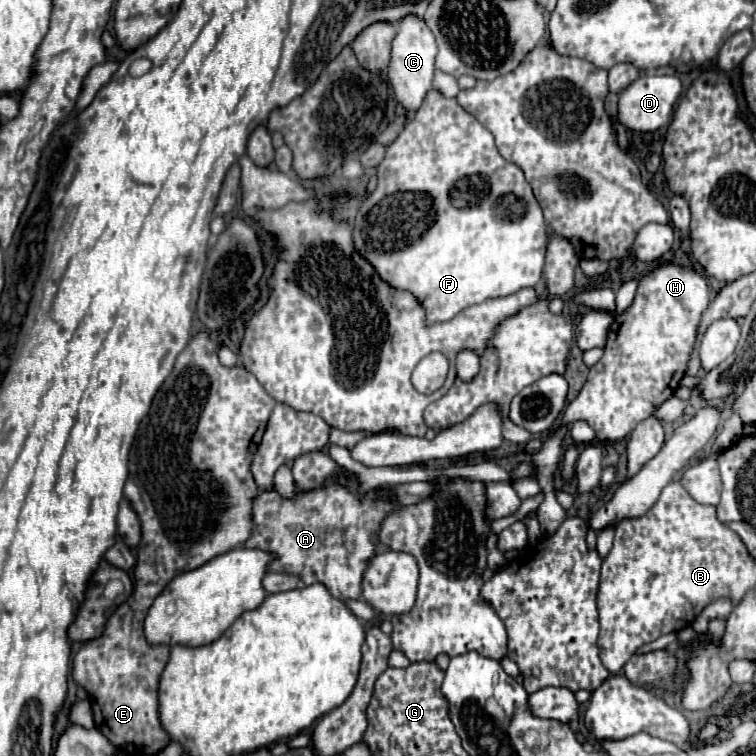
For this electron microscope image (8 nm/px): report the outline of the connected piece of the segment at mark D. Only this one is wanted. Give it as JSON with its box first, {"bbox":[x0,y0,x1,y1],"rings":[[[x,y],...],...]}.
{"bbox":[618,76,682,132],"rings":[[[640,76],[618,96],[618,122],[634,132],[654,132],[662,126],[668,126],[672,120],[674,104],[682,94],[682,82],[678,76]]]}

